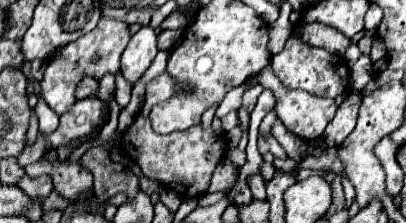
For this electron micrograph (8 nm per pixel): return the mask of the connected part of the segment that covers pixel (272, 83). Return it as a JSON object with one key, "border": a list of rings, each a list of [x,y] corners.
{"border":[[[271,64],[267,68],[263,68],[263,72],[259,72],[257,76],[259,84],[267,90],[271,90],[277,98],[277,106],[275,106],[275,112],[277,116],[283,120],[285,128],[291,130],[295,136],[299,138],[305,138],[305,140],[317,140],[317,138],[323,138],[323,130],[327,126],[329,120],[333,120],[335,116],[335,100],[333,98],[321,98],[321,96],[313,96],[309,92],[301,92],[301,90],[287,90],[277,76],[273,76],[271,72]]]}

